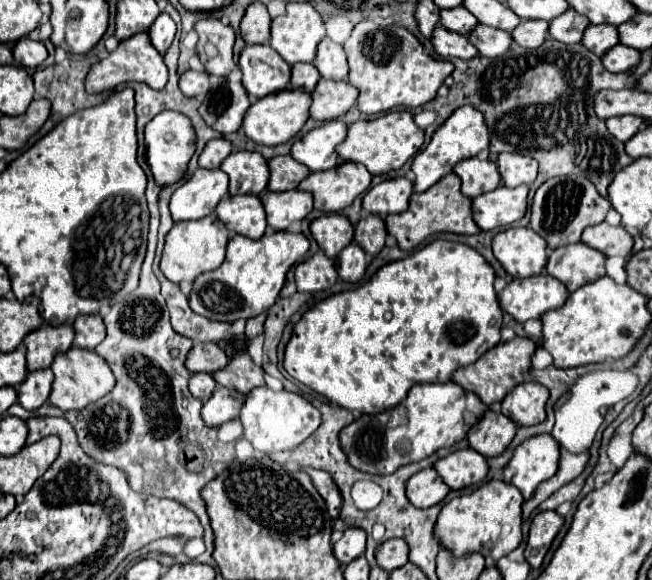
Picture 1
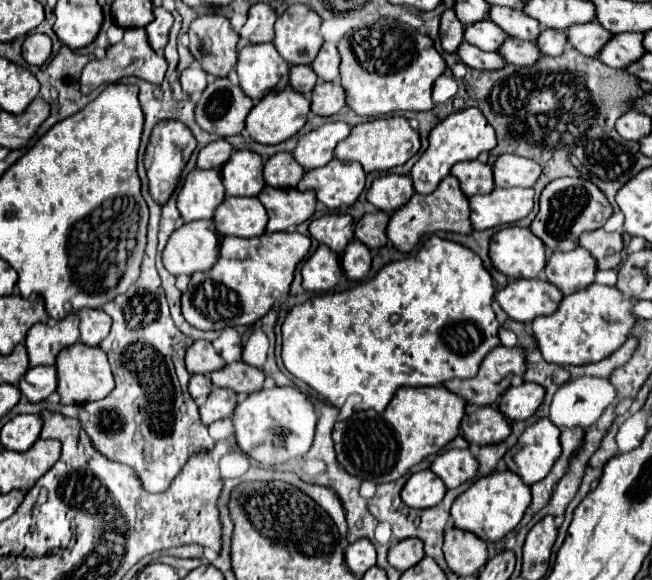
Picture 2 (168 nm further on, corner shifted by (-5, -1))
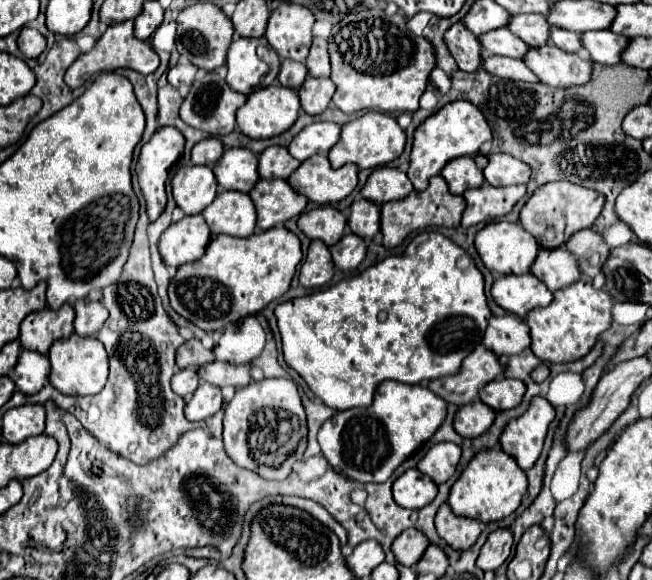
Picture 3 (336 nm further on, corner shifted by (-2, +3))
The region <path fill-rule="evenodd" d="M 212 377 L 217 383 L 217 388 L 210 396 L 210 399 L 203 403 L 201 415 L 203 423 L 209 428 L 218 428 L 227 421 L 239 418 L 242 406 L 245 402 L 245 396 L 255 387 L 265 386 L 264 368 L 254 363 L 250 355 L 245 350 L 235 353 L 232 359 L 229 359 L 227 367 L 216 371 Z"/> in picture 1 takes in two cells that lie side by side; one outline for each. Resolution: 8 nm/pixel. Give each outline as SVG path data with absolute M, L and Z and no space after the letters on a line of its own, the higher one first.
M245 350L235 353L228 366L216 371L212 377L217 386L233 388L242 396L247 396L255 387L266 385L264 368L254 363Z
M217 386L201 408L203 423L209 428L218 428L227 421L239 418L244 402L245 396L233 388Z

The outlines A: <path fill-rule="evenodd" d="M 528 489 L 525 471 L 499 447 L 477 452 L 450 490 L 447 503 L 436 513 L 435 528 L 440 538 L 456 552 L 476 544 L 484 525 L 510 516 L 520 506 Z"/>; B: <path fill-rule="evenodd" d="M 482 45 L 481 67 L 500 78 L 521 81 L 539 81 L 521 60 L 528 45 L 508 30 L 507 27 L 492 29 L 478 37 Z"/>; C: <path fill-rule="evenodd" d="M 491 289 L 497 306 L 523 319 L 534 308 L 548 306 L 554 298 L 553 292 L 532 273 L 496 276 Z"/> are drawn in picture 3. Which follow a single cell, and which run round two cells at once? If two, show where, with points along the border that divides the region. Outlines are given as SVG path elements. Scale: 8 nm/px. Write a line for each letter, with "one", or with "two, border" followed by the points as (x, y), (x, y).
A: two, border (447, 502), (455, 515), (461, 518), (476, 519), (483, 525)
B: two, border (484, 52), (502, 55), (520, 59)
C: one

